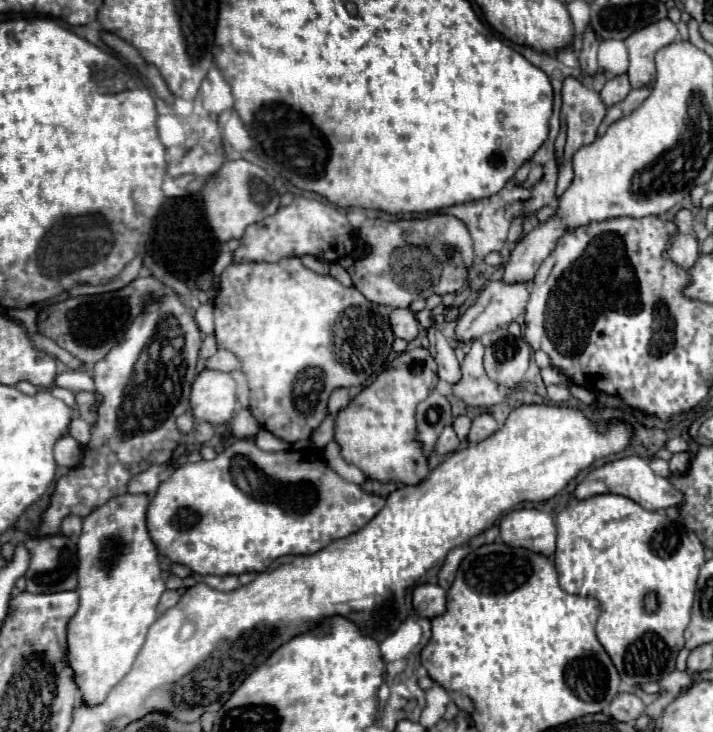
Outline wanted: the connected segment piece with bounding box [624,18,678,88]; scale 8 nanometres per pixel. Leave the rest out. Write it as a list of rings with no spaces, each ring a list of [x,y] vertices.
[[[664,18],[660,22],[654,22],[636,30],[624,40],[630,56],[628,78],[632,88],[652,86],[654,74],[656,74],[656,68],[654,68],[656,50],[672,44],[676,38],[678,38],[676,24],[670,18]]]

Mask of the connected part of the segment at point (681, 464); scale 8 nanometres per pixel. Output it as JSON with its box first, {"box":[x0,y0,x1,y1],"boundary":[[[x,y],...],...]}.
{"box":[670,452,690,474],"boundary":[[[678,452],[670,458],[670,474],[682,474],[686,468],[688,468],[688,462],[690,462],[690,456],[688,452]]]}

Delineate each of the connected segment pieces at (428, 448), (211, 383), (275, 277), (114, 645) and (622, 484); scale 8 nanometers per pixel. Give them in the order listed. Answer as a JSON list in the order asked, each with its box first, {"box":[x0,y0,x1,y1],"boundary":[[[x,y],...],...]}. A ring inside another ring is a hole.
[{"box":[418,390,452,454],"boundary":[[[432,390],[430,396],[418,406],[418,438],[426,454],[432,452],[436,438],[440,436],[440,430],[448,422],[452,422],[450,402],[438,390]]]},{"box":[190,368,236,424],"boundary":[[[204,368],[190,392],[190,410],[196,420],[226,424],[236,408],[236,382],[228,372]]]},{"box":[214,258,394,444],"boundary":[[[284,258],[284,260],[274,262],[274,264],[270,264],[270,262],[260,262],[260,264],[258,262],[244,262],[244,264],[230,264],[220,276],[220,290],[218,290],[218,296],[214,300],[214,326],[216,326],[214,336],[216,336],[218,348],[232,350],[240,358],[242,372],[246,374],[248,386],[250,386],[250,410],[252,410],[254,418],[258,420],[258,424],[262,428],[266,428],[268,432],[272,432],[276,438],[280,438],[288,444],[294,444],[298,440],[308,438],[312,434],[312,430],[318,428],[320,422],[326,418],[326,414],[328,414],[326,404],[328,404],[328,396],[332,394],[332,390],[340,388],[340,386],[360,386],[372,374],[378,374],[384,368],[384,360],[388,358],[388,354],[392,350],[392,340],[394,340],[394,334],[392,334],[392,328],[388,322],[388,314],[390,314],[388,306],[368,302],[354,286],[346,288],[332,276],[320,276],[320,274],[308,270],[300,262],[300,258]]]},{"box":[68,494,166,704],"boundary":[[[122,494],[108,500],[104,506],[92,510],[84,518],[82,534],[78,538],[78,610],[68,622],[68,664],[74,670],[74,680],[82,692],[84,704],[100,704],[108,692],[128,674],[140,646],[146,640],[150,624],[156,620],[158,600],[166,590],[162,570],[158,564],[158,550],[150,540],[146,528],[146,508],[150,500],[146,494]]]},{"box":[574,456,682,510],"boundary":[[[624,456],[624,458],[606,462],[604,466],[598,466],[594,470],[590,470],[588,476],[576,486],[574,498],[584,500],[584,498],[590,498],[590,496],[596,496],[596,494],[606,494],[606,492],[626,496],[626,498],[634,500],[636,504],[640,504],[644,510],[664,510],[664,508],[670,508],[670,506],[678,506],[682,502],[682,494],[676,488],[672,488],[670,480],[662,478],[662,476],[656,476],[650,470],[648,462],[638,458],[638,456]]]}]

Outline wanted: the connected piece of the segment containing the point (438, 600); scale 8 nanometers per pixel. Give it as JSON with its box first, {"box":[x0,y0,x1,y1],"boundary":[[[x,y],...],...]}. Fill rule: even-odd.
{"box":[412,584,446,618],"boundary":[[[420,584],[412,592],[412,606],[422,618],[434,618],[446,610],[446,590],[438,584]]]}

